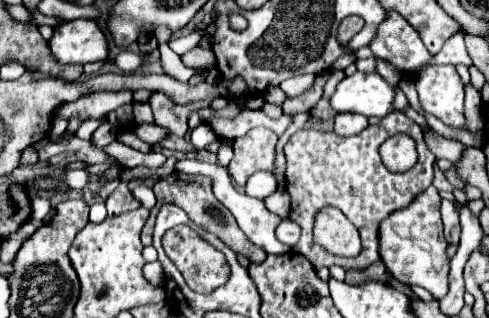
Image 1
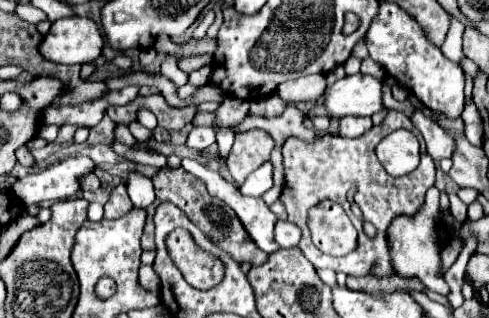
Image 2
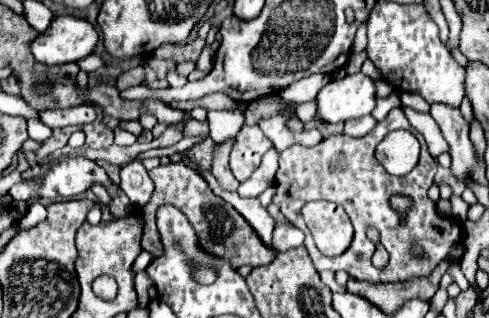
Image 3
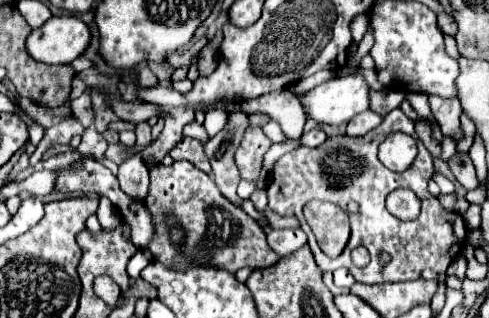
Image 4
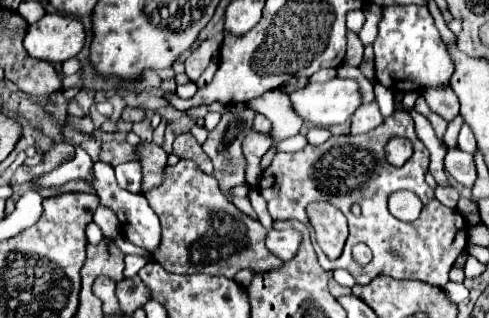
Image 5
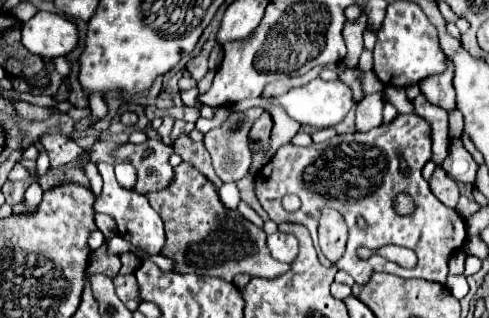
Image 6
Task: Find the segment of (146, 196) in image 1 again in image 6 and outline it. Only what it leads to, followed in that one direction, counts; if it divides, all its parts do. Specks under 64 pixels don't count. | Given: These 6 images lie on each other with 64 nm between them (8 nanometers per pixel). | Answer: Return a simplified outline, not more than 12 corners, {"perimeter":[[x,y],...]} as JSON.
{"perimeter":[[116,162],[116,180],[132,190],[136,170],[128,162]]}

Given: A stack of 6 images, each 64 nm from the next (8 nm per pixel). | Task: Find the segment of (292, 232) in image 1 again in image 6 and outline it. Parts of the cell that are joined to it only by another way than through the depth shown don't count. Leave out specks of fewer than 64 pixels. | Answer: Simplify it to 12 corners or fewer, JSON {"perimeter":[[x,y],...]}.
{"perimeter":[[292,234],[268,236],[268,250],[278,262],[292,264],[298,240]]}

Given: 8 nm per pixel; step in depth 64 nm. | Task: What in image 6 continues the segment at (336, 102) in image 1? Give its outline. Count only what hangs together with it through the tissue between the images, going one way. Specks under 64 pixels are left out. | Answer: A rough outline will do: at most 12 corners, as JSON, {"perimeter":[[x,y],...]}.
{"perimeter":[[316,78],[284,96],[230,106],[282,106],[290,118],[330,128],[352,108],[352,90]]}

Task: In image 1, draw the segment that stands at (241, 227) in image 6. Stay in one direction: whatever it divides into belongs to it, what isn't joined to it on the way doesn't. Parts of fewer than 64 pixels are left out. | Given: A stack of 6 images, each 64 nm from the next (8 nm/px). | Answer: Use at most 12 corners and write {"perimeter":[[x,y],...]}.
{"perimeter":[[172,172],[154,184],[156,206],[142,230],[152,244],[162,202],[186,210],[236,254],[260,264],[262,248],[246,238],[206,176]]}

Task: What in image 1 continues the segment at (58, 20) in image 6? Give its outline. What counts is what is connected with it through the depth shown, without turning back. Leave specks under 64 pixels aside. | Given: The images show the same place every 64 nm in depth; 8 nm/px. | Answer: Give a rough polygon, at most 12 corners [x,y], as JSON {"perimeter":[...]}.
{"perimeter":[[94,20],[54,28],[48,42],[60,64],[104,62],[108,42]]}

